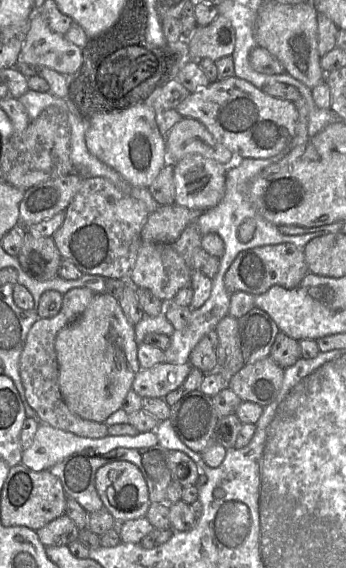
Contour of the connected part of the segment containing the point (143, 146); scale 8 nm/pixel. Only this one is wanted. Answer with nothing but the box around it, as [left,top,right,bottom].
[85,103,169,188]

